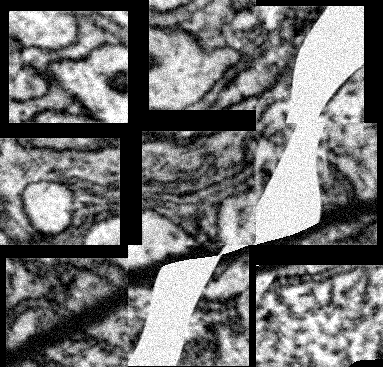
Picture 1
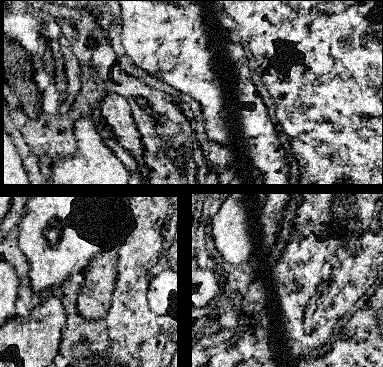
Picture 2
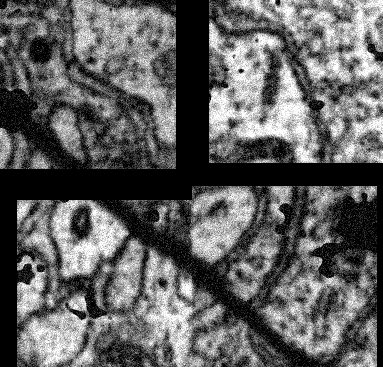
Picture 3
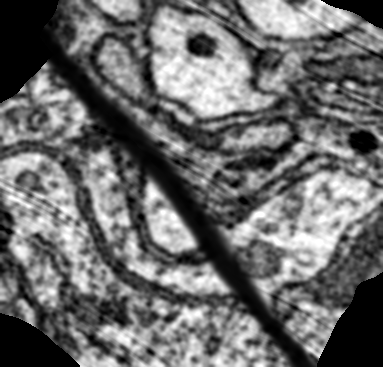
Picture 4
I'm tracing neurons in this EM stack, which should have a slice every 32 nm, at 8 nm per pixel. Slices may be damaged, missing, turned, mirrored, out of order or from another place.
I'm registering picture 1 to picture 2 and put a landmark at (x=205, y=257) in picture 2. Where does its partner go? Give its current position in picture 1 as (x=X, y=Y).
(x=83, y=217)

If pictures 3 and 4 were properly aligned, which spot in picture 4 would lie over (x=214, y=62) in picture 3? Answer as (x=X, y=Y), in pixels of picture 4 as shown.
(x=258, y=272)

